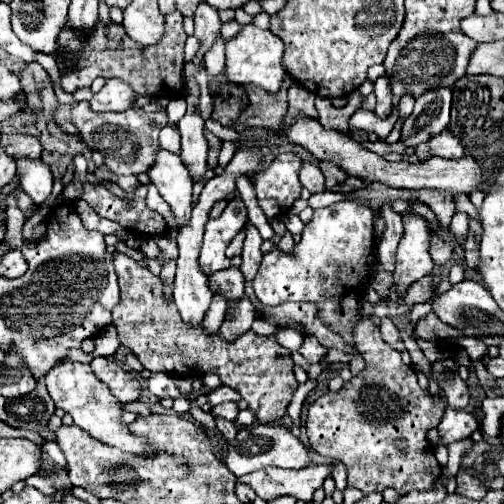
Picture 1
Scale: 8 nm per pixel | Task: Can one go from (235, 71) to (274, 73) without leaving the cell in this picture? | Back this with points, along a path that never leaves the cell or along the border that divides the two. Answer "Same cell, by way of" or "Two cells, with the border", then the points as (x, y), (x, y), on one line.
Same cell, by way of (253, 70)

